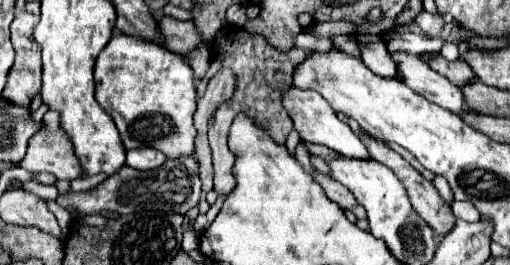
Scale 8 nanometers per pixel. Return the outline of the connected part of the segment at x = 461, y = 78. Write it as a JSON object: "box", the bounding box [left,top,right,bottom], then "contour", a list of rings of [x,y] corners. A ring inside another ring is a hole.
{"box":[429,55,475,87],"contour":[[[439,55],[439,57],[429,59],[429,65],[431,65],[431,69],[435,69],[441,75],[445,75],[451,83],[455,83],[459,87],[465,87],[465,85],[469,85],[475,79],[475,73],[471,71],[471,67],[465,61],[461,61],[461,59],[451,63],[451,61],[447,61],[445,57]]]}

